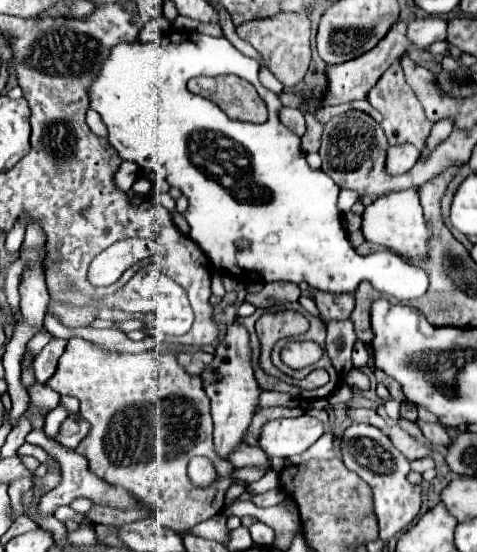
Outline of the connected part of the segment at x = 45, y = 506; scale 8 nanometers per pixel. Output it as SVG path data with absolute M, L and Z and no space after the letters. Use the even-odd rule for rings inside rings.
M32 430L32 432L26 436L26 442L36 444L36 446L44 448L46 452L50 452L50 454L60 462L60 468L62 468L62 480L60 480L60 484L58 484L54 490L50 490L50 492L42 498L42 502L40 502L40 506L38 506L38 508L40 508L40 516L50 516L50 514L56 512L58 506L68 506L68 504L72 504L72 500L76 500L76 498L98 500L98 504L112 506L112 508L124 508L124 510L126 510L126 508L136 508L136 500L134 500L132 494L128 494L124 488L112 486L112 484L108 484L108 482L102 482L98 476L94 476L94 474L90 472L88 462L84 460L84 456L76 454L76 452L70 450L70 448L60 446L60 444L54 442L54 440L50 440L42 430Z

